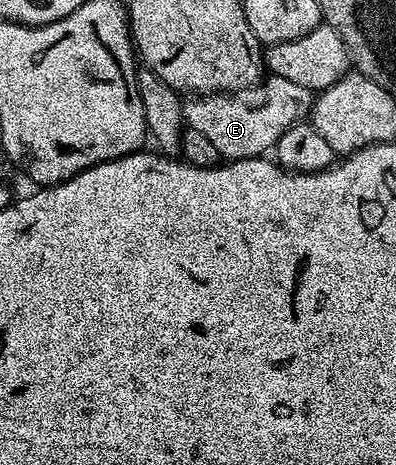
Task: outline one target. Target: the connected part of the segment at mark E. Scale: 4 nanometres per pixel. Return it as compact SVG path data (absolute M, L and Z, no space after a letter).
M269 74L259 84L258 89L251 92L247 99L244 93L217 93L215 95L196 95L183 100L183 115L186 127L196 129L214 145L217 153L225 160L255 159L264 157L275 148L277 141L295 123L301 122L311 112L314 102L314 92L302 89L302 85L294 85L294 81L286 81L286 77Z

